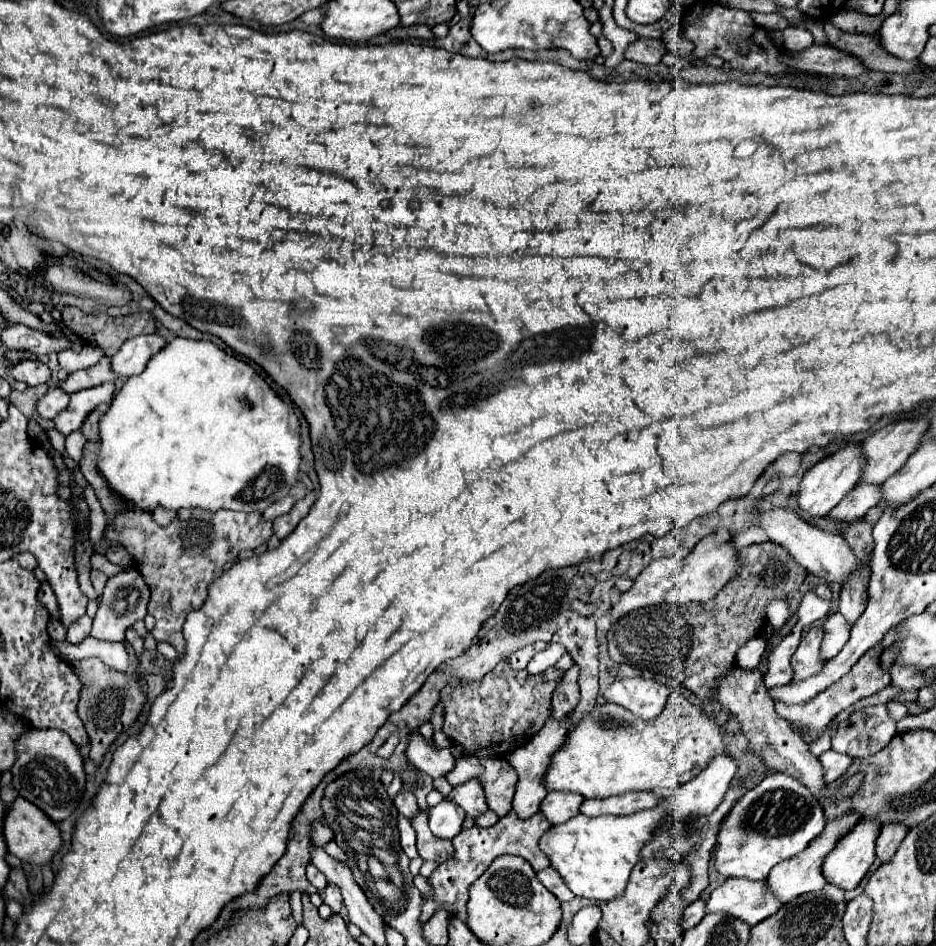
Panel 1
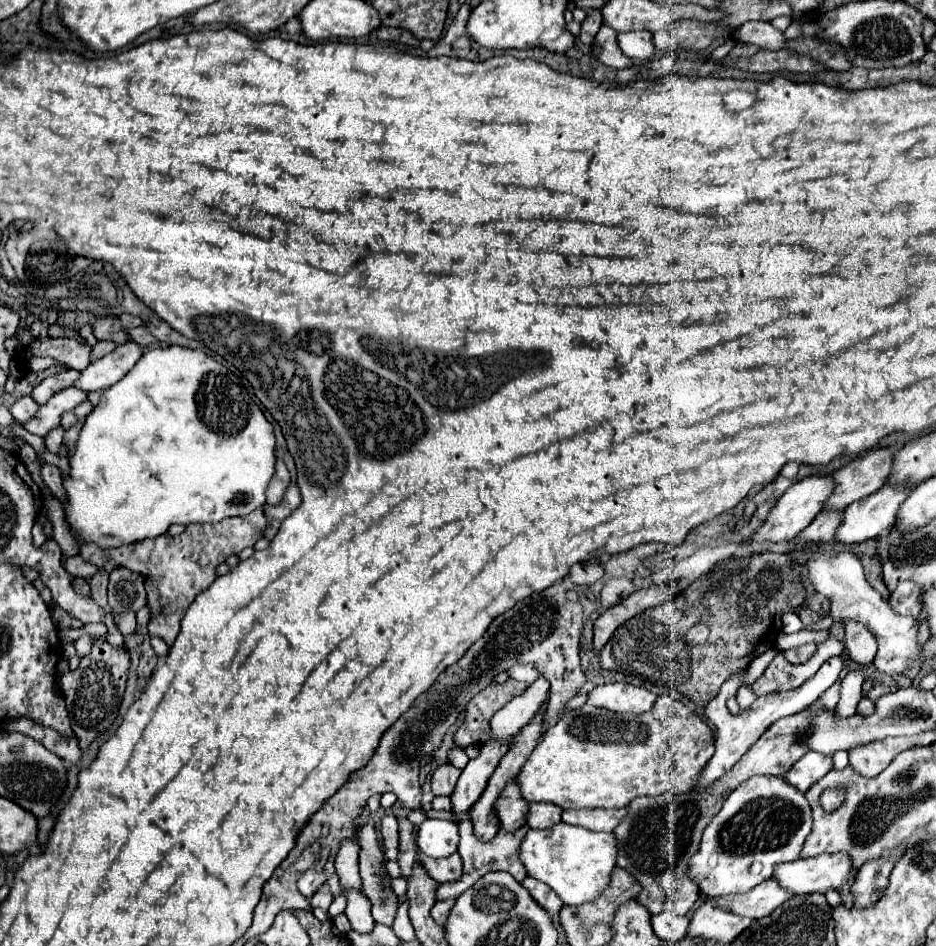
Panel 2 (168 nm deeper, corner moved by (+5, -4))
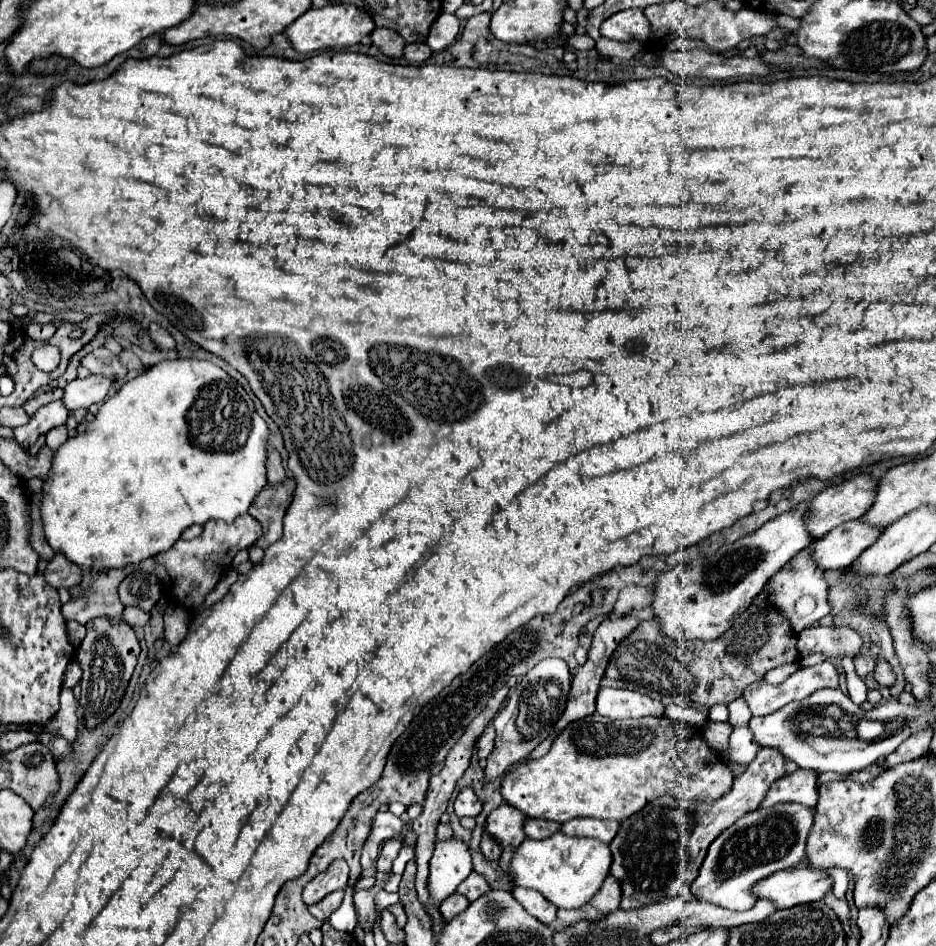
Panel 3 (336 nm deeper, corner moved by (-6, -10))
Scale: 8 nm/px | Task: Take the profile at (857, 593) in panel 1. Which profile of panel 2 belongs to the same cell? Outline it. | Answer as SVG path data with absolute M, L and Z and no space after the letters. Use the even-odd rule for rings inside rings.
M843 619L845 627L845 647L849 651L849 657L853 663L869 665L877 653L877 643L867 627L861 627L861 623L853 619Z

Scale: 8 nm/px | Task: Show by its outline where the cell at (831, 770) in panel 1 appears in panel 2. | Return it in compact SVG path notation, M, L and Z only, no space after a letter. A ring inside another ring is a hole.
M809 751L785 773L785 779L791 785L795 785L801 793L805 793L813 783L823 779L831 769L833 769L833 759L829 755Z

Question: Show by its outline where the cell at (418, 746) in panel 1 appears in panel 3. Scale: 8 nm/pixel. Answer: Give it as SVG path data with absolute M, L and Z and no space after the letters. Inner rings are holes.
M462 789L454 801L454 813L458 817L476 817L482 811L482 801L472 789Z

